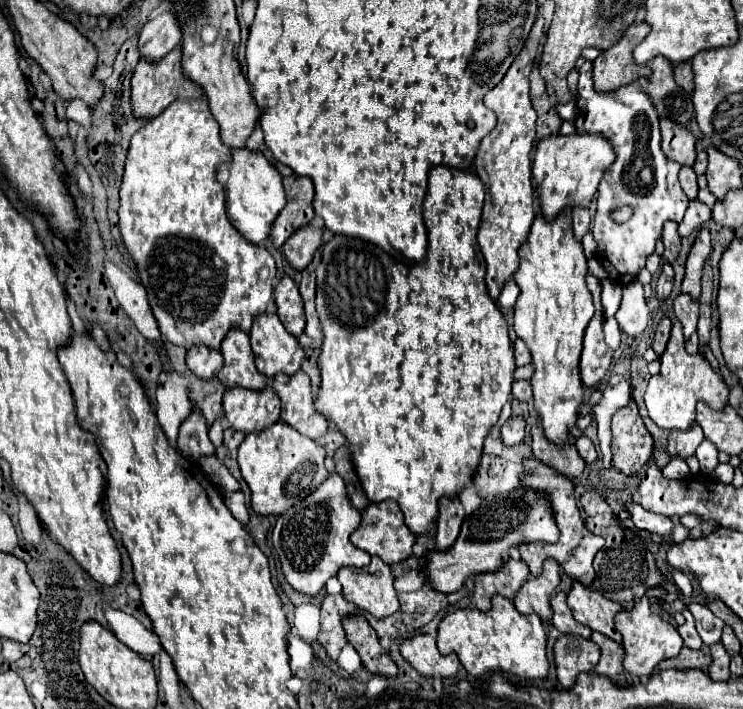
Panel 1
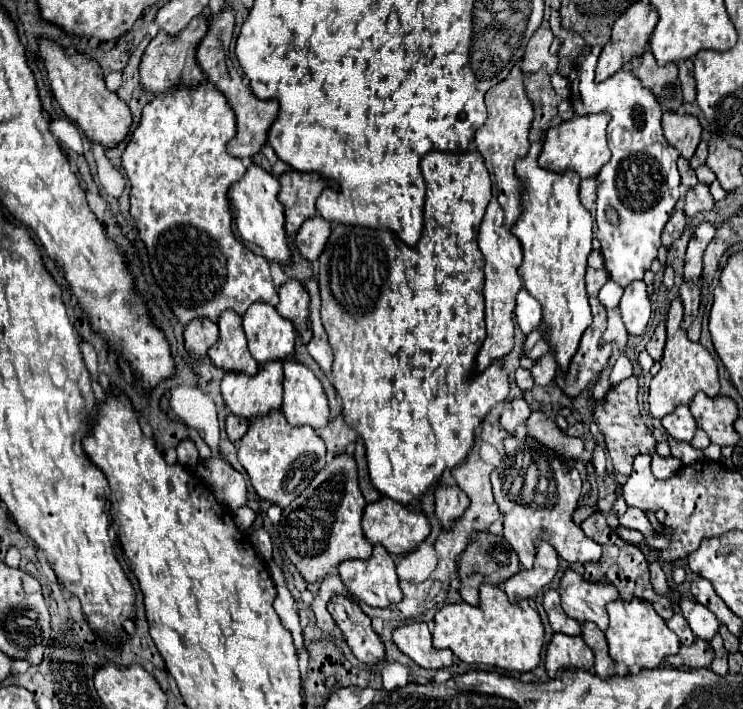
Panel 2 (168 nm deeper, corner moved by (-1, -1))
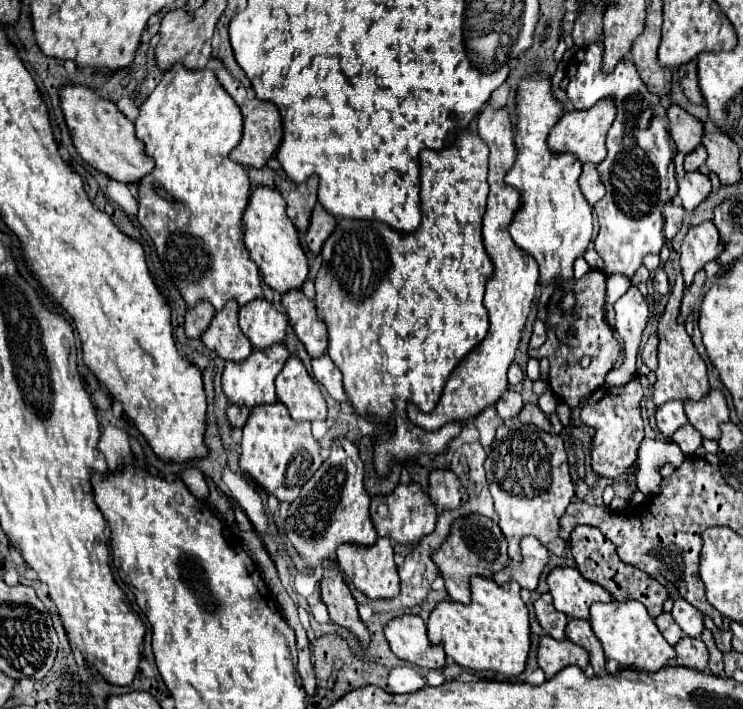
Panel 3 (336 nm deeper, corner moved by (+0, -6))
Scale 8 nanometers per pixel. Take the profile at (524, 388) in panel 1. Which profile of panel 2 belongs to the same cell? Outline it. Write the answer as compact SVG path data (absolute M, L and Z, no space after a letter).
M518 368L518 370L514 372L514 378L516 378L516 384L518 384L518 388L520 388L522 392L528 392L528 390L532 390L532 386L534 386L534 380L532 380L532 374L530 374L530 370L526 370L526 368Z

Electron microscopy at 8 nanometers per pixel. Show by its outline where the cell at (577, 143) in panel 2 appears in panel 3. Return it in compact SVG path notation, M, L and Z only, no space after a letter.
M599 101L597 105L593 105L593 109L589 111L567 111L563 113L563 117L557 121L557 125L551 129L547 145L553 153L573 153L577 155L577 159L581 163L601 163L605 159L605 137L607 131L613 123L615 117L615 105L613 101Z

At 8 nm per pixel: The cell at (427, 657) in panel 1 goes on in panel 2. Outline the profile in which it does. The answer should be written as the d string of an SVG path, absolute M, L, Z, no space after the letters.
M414 622L398 626L392 632L394 644L404 652L408 658L412 658L422 668L446 668L452 664L452 652L450 650L434 650L432 648L432 634L426 626L426 622Z

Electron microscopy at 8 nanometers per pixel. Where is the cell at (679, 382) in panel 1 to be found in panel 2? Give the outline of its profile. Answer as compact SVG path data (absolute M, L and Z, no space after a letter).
M674 298L668 310L668 320L666 320L666 348L664 348L664 358L662 358L662 368L660 372L652 378L650 382L650 414L656 420L662 420L668 412L672 412L678 404L690 404L696 392L706 392L708 396L718 396L720 392L720 382L718 382L718 368L714 358L708 354L708 350L700 342L690 342L686 332L680 328L682 322L682 302L680 298Z

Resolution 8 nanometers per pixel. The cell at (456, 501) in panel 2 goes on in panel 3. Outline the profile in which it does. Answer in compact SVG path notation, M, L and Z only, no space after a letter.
M439 469L429 475L429 497L435 507L457 509L465 503L465 489L451 469Z

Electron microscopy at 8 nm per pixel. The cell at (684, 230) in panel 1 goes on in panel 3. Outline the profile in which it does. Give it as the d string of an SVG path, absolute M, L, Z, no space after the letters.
M699 171L687 173L679 181L679 197L683 199L683 207L687 213L693 213L709 197L709 193L711 193L711 181Z

